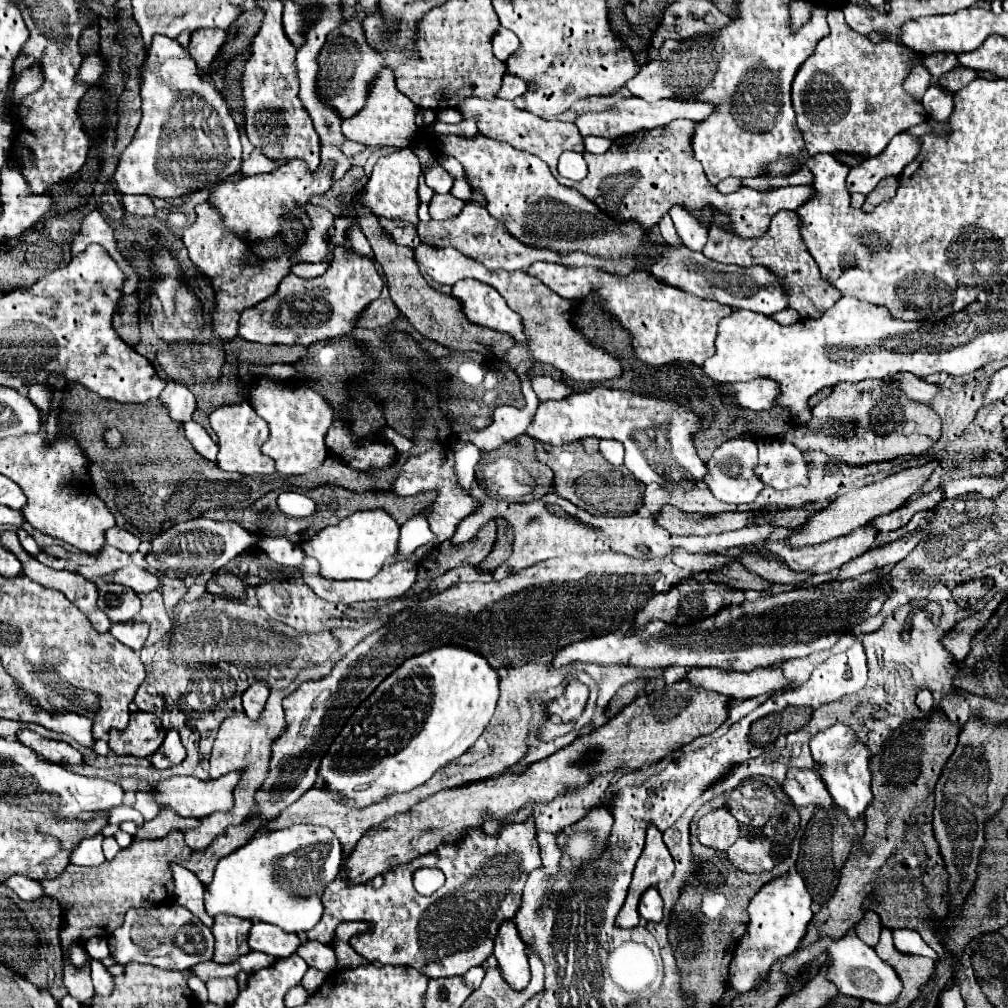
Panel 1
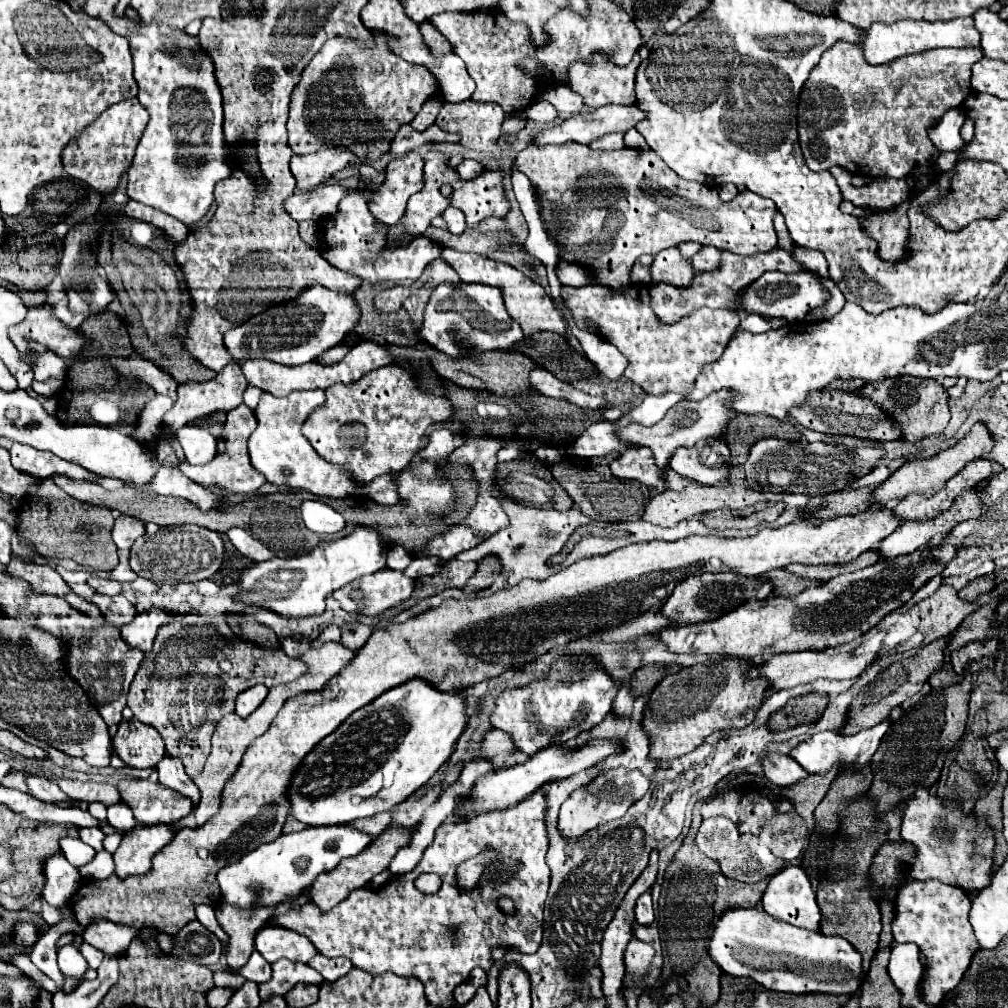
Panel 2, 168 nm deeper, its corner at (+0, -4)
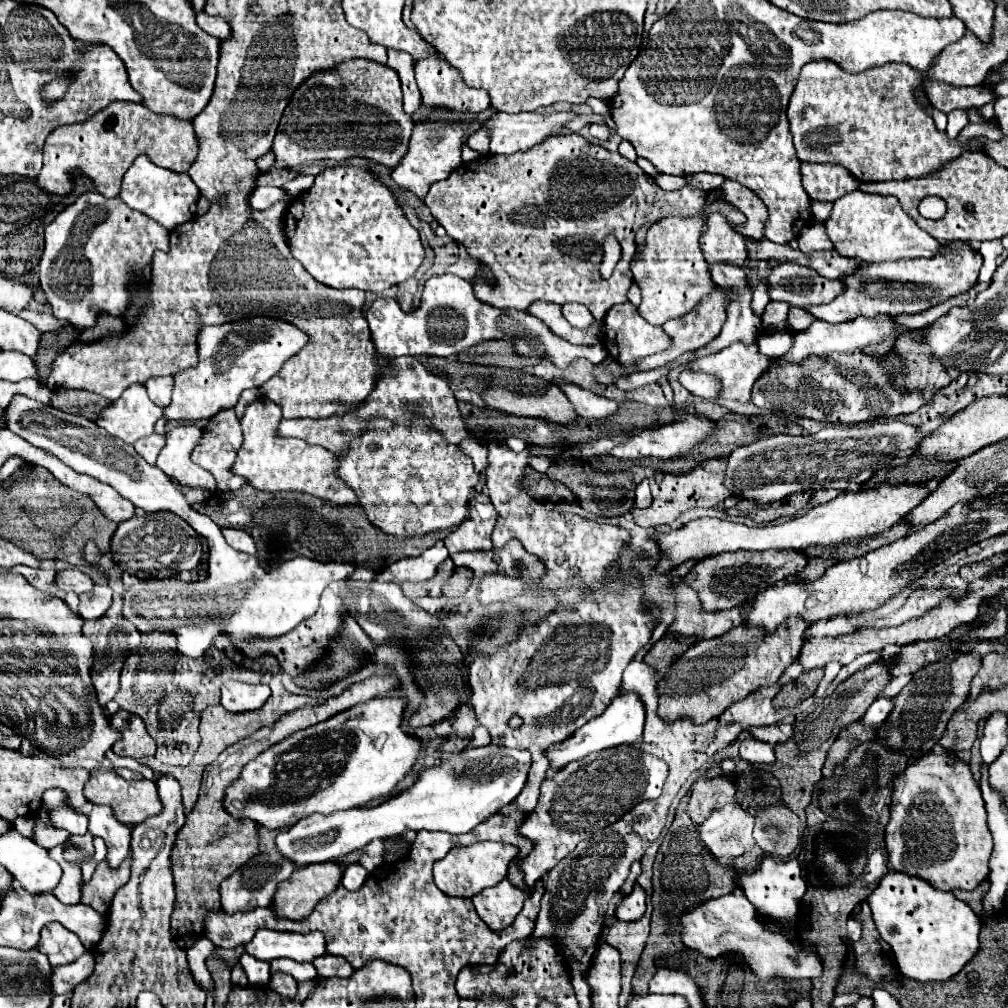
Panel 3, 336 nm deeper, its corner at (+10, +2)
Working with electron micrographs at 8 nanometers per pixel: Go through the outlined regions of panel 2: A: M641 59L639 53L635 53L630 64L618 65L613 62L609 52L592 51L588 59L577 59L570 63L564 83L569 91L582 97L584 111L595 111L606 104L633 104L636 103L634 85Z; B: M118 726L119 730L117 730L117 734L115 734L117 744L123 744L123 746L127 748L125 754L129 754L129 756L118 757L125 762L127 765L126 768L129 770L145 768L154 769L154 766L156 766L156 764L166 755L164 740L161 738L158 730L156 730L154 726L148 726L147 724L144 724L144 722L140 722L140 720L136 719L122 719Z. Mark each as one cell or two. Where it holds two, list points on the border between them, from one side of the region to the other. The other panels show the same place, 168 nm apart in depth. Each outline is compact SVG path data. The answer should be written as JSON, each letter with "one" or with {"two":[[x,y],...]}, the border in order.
{"A":"one","B":"one"}

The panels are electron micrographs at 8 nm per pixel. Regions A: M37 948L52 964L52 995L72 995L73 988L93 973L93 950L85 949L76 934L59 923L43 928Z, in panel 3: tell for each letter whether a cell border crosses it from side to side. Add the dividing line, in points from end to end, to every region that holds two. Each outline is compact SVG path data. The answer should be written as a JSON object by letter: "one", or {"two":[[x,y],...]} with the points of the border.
{"A":{"two":[[86,949],[74,961],[52,967]]}}

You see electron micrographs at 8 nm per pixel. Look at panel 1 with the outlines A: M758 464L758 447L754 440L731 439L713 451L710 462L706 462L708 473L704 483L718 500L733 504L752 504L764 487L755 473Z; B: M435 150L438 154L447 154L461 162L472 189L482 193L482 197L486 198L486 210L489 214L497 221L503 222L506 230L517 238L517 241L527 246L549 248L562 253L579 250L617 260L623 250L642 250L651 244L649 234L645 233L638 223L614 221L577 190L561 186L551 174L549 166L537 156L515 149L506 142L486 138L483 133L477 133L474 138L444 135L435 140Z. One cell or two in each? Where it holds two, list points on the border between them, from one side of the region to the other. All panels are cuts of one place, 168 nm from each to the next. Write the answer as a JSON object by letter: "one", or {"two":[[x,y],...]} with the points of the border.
{"A":"one","B":"one"}

